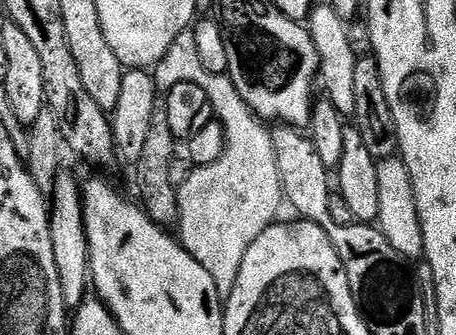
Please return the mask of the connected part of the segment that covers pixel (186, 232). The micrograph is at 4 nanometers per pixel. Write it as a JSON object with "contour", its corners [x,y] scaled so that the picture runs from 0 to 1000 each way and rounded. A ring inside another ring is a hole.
{"contour":[[[423,90],[399,96],[377,125],[368,161],[333,206],[349,278],[373,275],[379,257],[421,245],[456,281],[474,313],[474,355],[496,403],[491,460],[463,490],[432,493],[390,564],[388,701],[401,740],[465,818],[474,866],[491,890],[509,878],[535,758],[544,734],[579,699],[612,654],[610,630],[623,621],[614,555],[614,519],[605,507],[605,457],[596,448],[592,382],[559,346],[557,331],[526,293],[526,269],[507,245],[502,224],[465,221],[439,185],[430,149],[430,101]]]}

